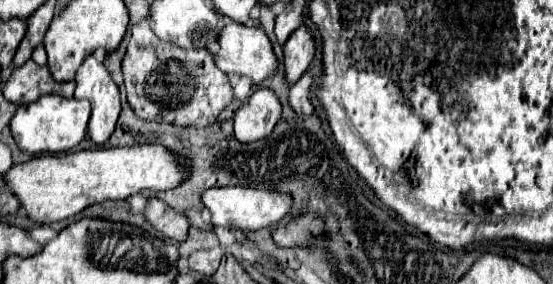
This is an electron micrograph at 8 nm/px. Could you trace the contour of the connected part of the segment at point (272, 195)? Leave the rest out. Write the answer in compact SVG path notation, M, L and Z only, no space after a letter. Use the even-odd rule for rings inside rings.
M227 186L227 188L211 188L203 192L201 204L205 210L209 210L213 226L229 226L233 230L259 230L277 224L287 216L287 212L291 210L291 196L271 190Z

